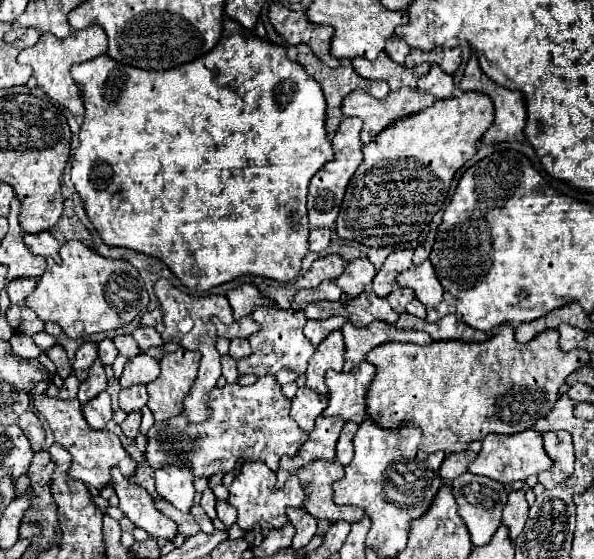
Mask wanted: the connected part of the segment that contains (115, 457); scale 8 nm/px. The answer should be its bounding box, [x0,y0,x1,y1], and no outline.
[33,393,135,489]

